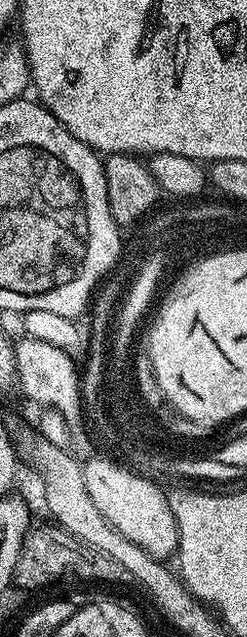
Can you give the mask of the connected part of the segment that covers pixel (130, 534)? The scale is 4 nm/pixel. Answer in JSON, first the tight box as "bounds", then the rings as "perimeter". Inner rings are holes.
{"bounds":[88,460,180,558],"perimeter":[[[100,460],[88,462],[90,472],[90,490],[98,506],[112,518],[108,523],[111,528],[118,530],[130,542],[142,546],[157,558],[168,558],[177,551],[180,539],[176,529],[176,514],[174,510],[166,510],[162,496],[146,482],[118,470],[116,466]]]}

